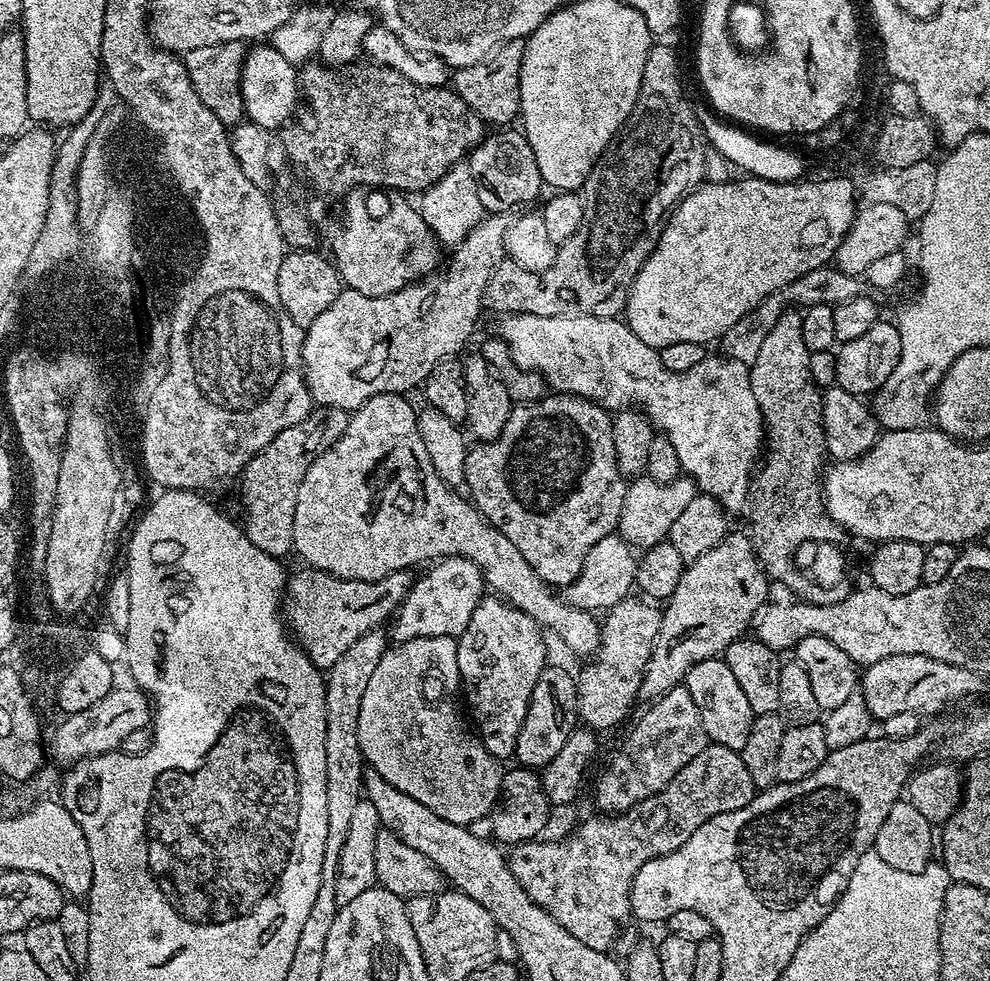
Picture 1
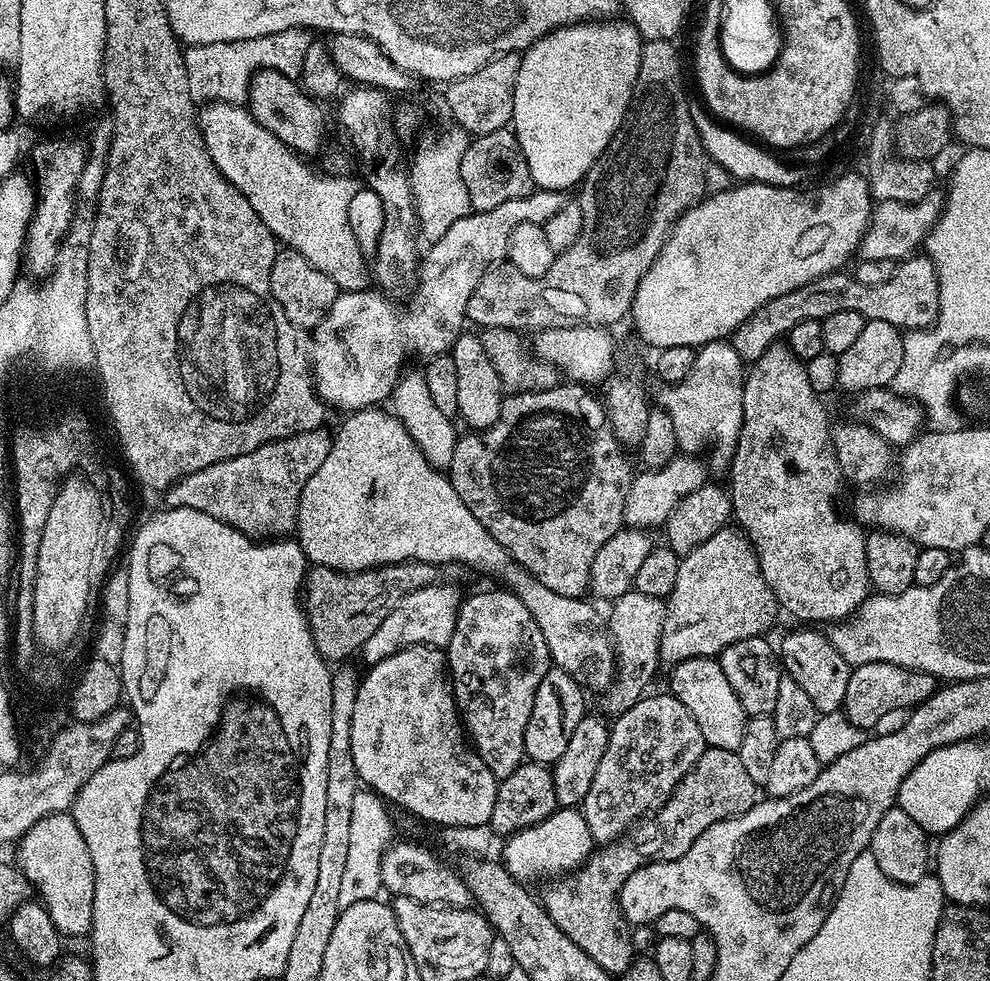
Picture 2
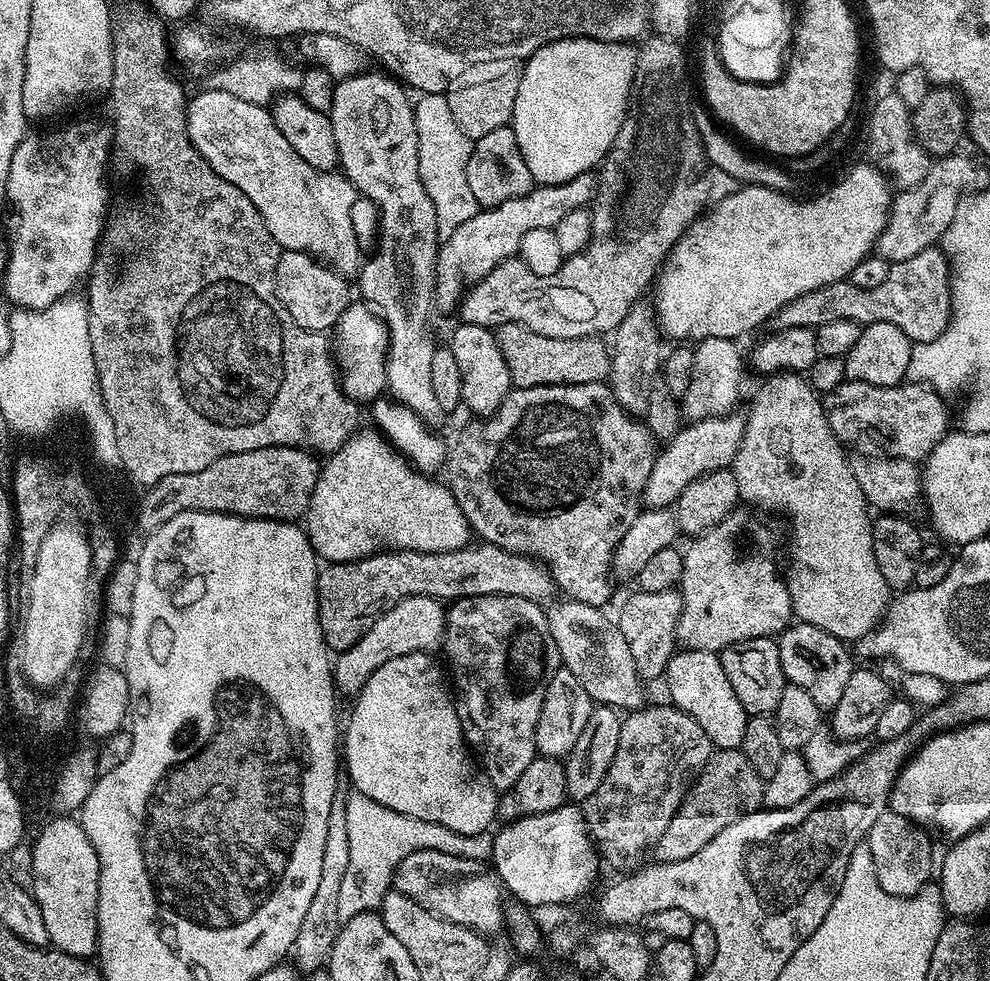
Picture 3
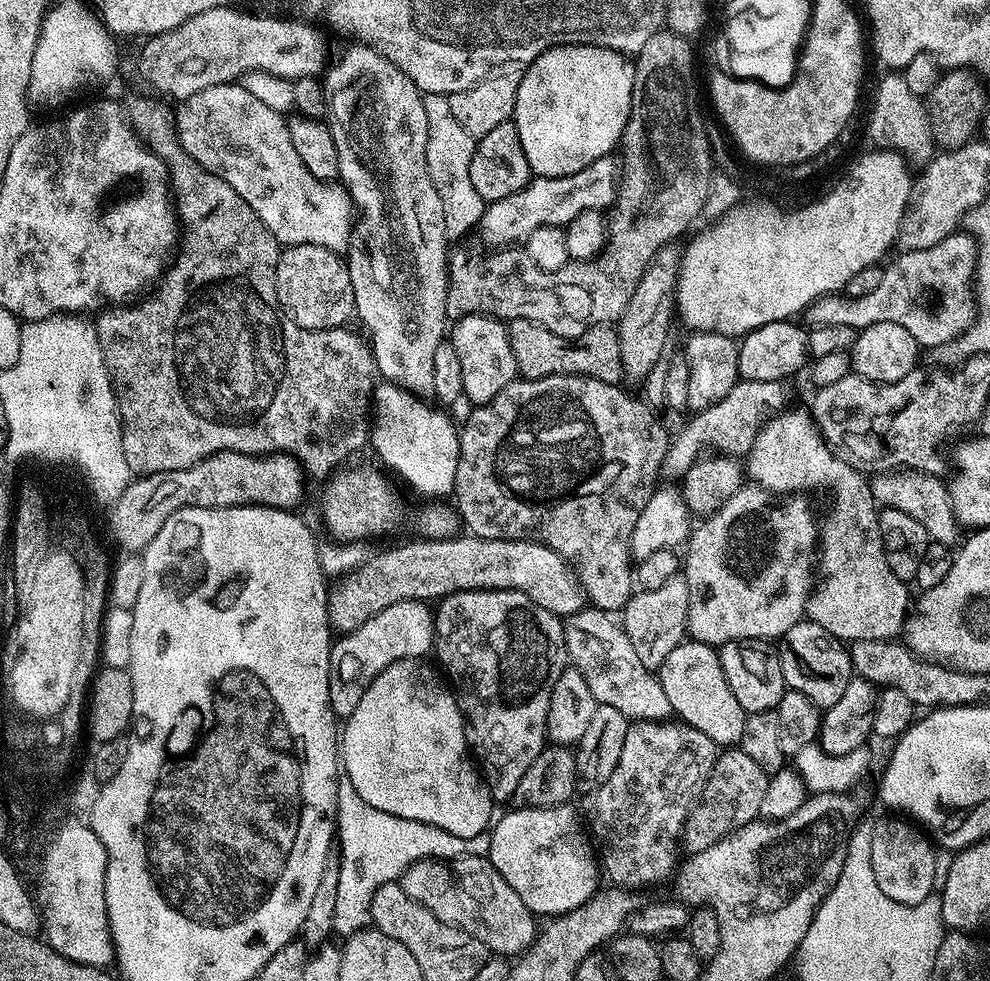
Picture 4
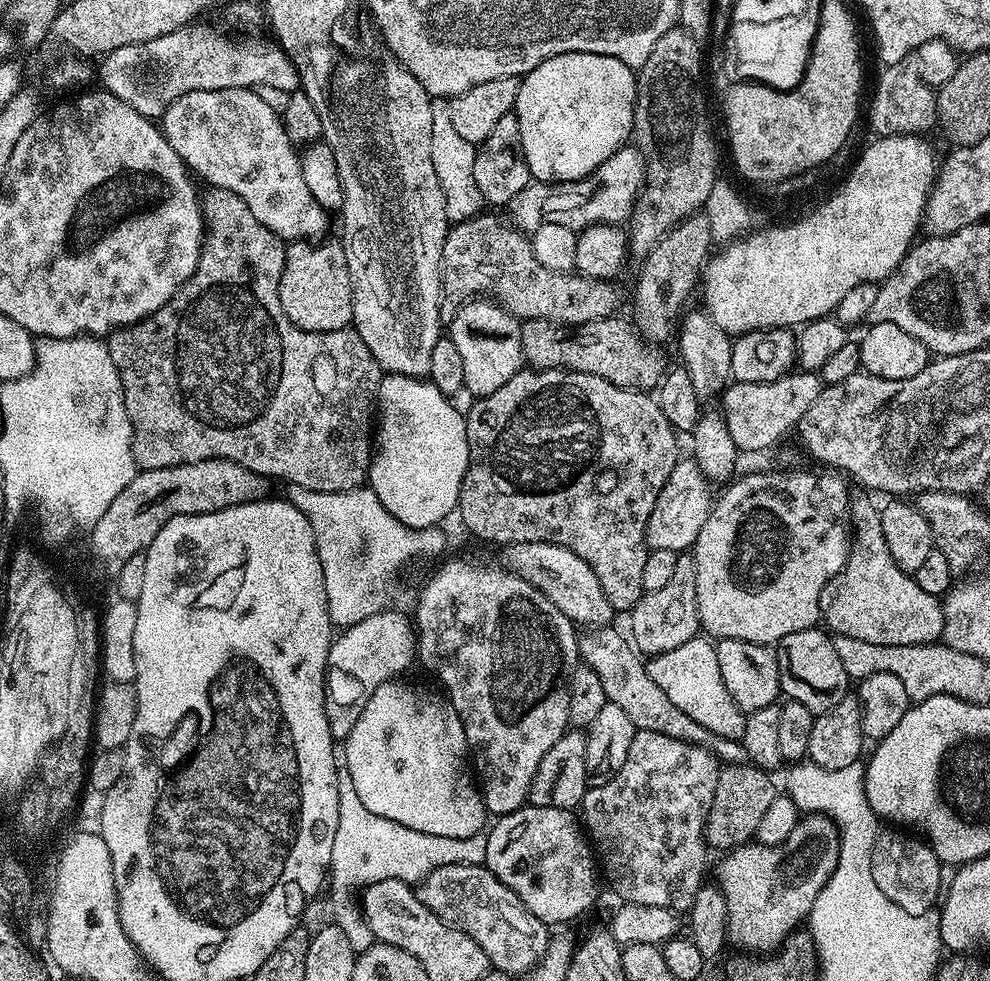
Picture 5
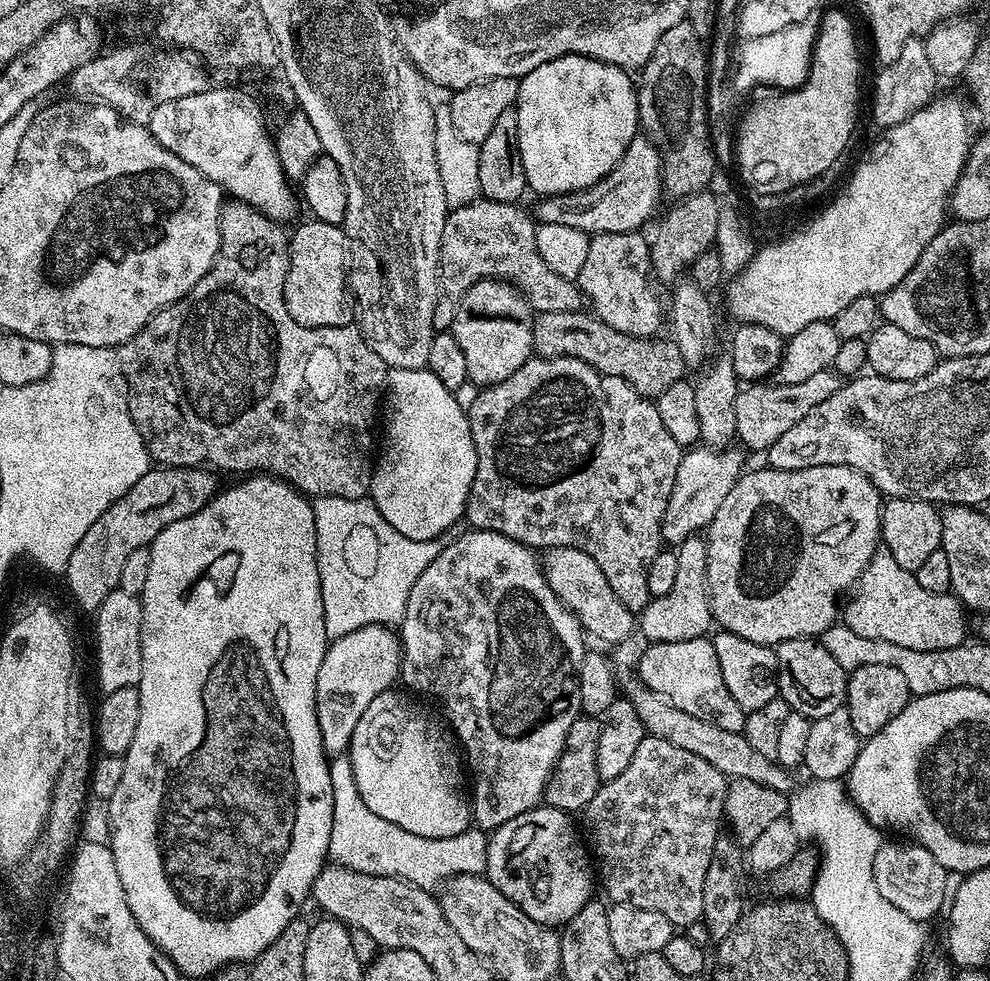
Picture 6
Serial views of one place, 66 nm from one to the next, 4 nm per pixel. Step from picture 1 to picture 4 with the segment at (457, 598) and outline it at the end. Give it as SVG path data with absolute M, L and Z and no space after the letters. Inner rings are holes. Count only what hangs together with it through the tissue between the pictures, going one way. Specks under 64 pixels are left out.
M403 600L394 602L394 606L386 606L374 614L358 630L343 633L339 637L340 641L331 645L328 653L328 692L330 694L330 706L332 715L336 718L347 718L358 706L360 696L374 682L376 675L386 666L390 666L396 660L407 660L409 658L424 658L433 651L434 648L434 612L425 601Z

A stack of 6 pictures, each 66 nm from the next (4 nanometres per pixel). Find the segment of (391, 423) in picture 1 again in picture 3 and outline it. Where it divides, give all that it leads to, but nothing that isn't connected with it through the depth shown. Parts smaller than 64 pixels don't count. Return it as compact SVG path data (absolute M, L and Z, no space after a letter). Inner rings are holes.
M357 431L356 435L351 436L338 451L331 453L323 461L320 476L316 479L316 485L312 491L312 497L308 503L308 511L306 513L306 531L308 533L308 541L312 543L312 548L316 551L317 557L321 561L329 564L349 564L355 560L361 560L367 556L373 556L376 552L385 550L418 550L419 552L445 552L446 550L458 550L469 543L470 529L466 518L462 514L462 510L458 506L458 502L454 498L454 494L448 489L447 483L440 484L431 475L419 472L380 434L379 431L372 432ZM567 598L561 601L561 604L553 603L553 608L549 607L546 612L548 632L554 638L554 646L558 646L561 665L582 682L582 690L586 690L588 697L597 705L617 710L641 707L645 703L645 685L619 623L613 617L611 620L604 608L586 606L586 602Z

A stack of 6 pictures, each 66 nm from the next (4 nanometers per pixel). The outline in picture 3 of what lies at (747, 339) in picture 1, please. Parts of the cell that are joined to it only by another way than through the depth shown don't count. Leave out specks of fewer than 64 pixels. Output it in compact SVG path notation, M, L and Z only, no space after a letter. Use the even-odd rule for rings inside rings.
M933 246L922 250L922 254L914 254L914 258L903 260L897 264L892 264L886 274L886 282L882 286L873 288L859 288L852 284L851 279L830 282L826 286L818 286L818 290L810 290L792 302L786 302L779 308L776 315L772 317L770 324L773 329L778 328L821 328L826 322L838 322L839 320L853 320L855 324L861 326L873 324L874 322L894 322L906 334L918 344L925 344L942 330L946 330L949 320L952 319L952 274L948 257L944 255L939 247Z

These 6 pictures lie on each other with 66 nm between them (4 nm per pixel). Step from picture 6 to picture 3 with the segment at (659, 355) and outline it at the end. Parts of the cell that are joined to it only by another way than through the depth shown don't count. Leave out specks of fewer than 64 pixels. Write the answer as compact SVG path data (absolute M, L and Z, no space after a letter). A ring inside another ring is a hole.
M506 322L495 328L498 350L506 358L506 370L517 388L546 386L547 384L599 384L607 381L612 365L610 348L596 336L578 338L550 338L538 334L518 322Z

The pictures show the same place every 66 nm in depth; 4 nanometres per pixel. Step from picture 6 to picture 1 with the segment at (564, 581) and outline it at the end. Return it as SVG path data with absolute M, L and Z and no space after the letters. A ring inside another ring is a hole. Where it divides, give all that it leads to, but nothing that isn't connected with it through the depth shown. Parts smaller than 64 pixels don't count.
M300 566L293 576L291 573L287 577L284 585L282 619L292 639L300 645L300 649L310 658L310 662L314 662L316 668L326 670L330 666L334 666L334 662L338 662L338 658L342 658L342 654L346 654L346 650L350 650L350 646L354 646L354 642L358 642L358 638L362 638L362 634L379 629L380 623L384 619L387 621L395 613L412 589L414 583L412 575L411 571L405 570L386 574L386 578L377 580L347 580L317 568Z

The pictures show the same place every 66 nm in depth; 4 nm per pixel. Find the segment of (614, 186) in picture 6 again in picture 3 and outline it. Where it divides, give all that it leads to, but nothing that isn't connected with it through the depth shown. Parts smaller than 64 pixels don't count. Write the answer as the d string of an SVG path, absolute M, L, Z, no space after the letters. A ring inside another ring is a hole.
M587 171L561 184L534 186L524 196L478 210L474 218L462 222L462 226L458 226L458 230L454 230L454 234L447 236L439 245L436 254L435 307L455 309L469 282L480 280L494 266L513 259L519 253L520 239L526 230L555 229L556 224L570 214L570 210L591 205L596 194L596 182L597 177Z

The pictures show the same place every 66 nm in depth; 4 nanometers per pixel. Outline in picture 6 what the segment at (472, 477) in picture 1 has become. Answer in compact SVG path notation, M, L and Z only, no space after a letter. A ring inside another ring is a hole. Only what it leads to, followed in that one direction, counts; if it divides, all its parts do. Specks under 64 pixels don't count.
M539 354L533 355L522 366L518 366L518 370L514 370L514 374L510 374L510 378L506 378L497 384L481 387L477 392L480 393L473 398L472 405L469 403L466 408L468 421L470 422L470 434L474 438L474 450L476 451L476 473L474 474L474 482L470 486L468 504L464 508L466 520L472 523L469 525L471 525L473 529L481 532L497 532L506 538L517 540L519 544L527 544L528 547L533 550L573 548L574 550L582 550L582 554L590 554L590 558L594 558L594 562L598 562L598 567L602 570L602 574L606 574L606 582L610 582L610 587L614 589L614 594L618 594L618 602L622 602L622 606L626 606L632 613L639 614L639 612L647 606L649 600L652 599L650 586L648 586L646 582L646 574L650 574L650 562L654 562L654 558L658 558L658 554L662 551L660 535L662 534L662 526L664 525L666 502L670 502L670 494L674 490L674 478L678 478L678 466L680 465L680 457L682 455L681 444L674 442L674 438L670 438L670 433L666 431L666 425L663 424L655 403L653 403L649 397L638 394L638 390L634 390L634 386L630 386L622 378L602 374L578 358L570 358L569 356L541 356Z

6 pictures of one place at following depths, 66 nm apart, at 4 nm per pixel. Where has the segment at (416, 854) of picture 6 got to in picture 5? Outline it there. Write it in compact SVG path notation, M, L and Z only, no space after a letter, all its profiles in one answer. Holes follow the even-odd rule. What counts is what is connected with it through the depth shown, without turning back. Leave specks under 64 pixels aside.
M345 770L337 771L336 793L338 794L338 814L334 830L334 847L331 851L331 866L328 882L332 894L330 904L351 904L356 890L361 891L374 882L391 880L396 877L408 878L412 871L423 873L426 864L438 867L450 866L451 863L484 864L486 858L487 831L474 834L470 838L442 838L427 836L404 828L398 822L372 814L362 806L357 791L351 782L350 774ZM428 848L428 854L420 857ZM416 856L416 857L415 857Z

